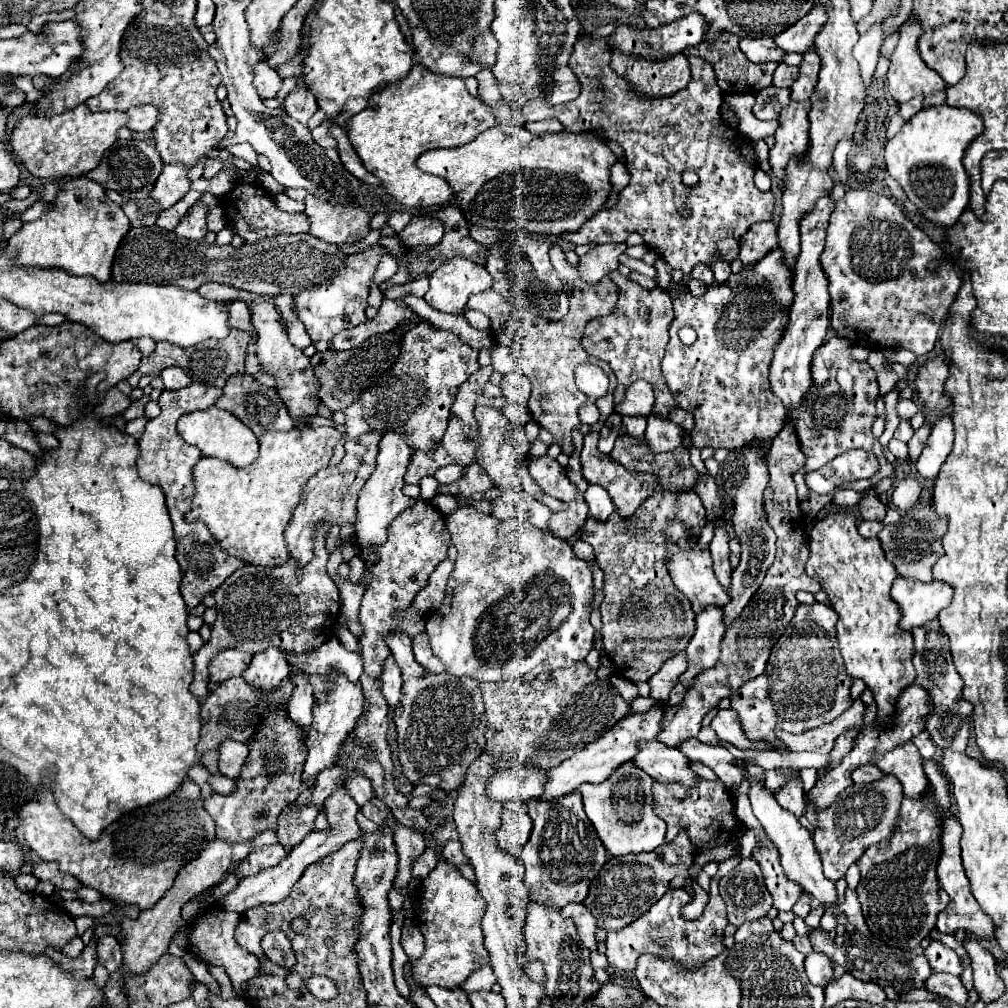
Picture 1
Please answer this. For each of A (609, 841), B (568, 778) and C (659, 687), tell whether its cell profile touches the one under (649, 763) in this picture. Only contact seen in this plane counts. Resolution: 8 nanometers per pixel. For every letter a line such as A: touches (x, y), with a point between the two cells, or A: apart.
A: touches (642, 770)
B: touches (638, 745)
C: apart

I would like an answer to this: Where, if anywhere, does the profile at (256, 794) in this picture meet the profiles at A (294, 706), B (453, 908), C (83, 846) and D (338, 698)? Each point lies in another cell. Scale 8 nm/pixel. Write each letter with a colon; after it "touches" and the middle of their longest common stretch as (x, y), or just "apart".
A: touches (292, 721)
B: apart
C: touches (211, 817)
D: touches (304, 763)

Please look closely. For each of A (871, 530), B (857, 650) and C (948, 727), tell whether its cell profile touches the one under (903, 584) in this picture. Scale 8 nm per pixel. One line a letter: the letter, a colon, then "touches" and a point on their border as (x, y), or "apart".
A: apart
B: touches (897, 606)
C: touches (924, 623)

